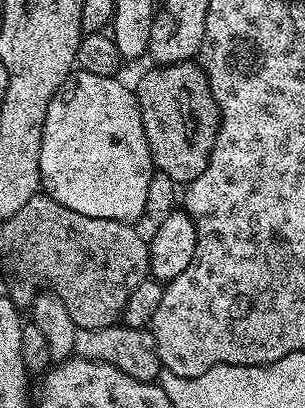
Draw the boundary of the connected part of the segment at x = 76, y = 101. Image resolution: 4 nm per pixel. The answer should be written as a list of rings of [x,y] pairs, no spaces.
[[[75,70],[60,85],[48,105],[44,119],[44,133],[40,145],[40,187],[64,209],[84,213],[84,217],[104,217],[131,225],[137,224],[148,201],[148,185],[152,185],[155,165],[144,133],[137,94],[121,83],[121,78],[96,76],[84,70]]]

